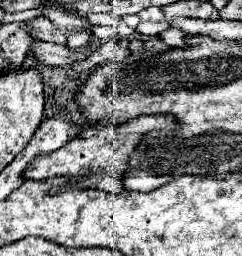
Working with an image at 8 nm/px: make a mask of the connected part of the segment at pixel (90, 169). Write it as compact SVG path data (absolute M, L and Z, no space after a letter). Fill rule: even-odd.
M143 115L139 119L131 119L123 125L109 125L95 131L91 137L75 137L61 149L37 155L21 173L23 179L45 179L45 177L69 177L73 181L73 189L101 189L111 195L121 193L123 173L127 171L127 157L135 151L145 133L153 129L177 129L177 121L173 117L151 117Z

